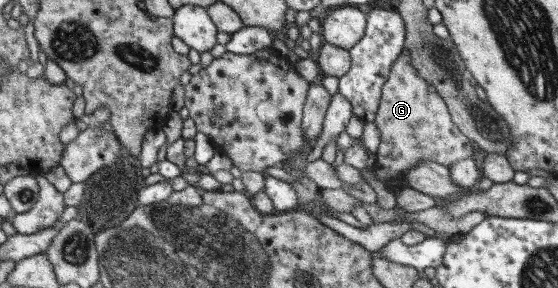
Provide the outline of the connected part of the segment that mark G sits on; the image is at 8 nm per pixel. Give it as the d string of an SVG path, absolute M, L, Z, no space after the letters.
M401 52L382 88L379 108L373 121L380 130L381 141L375 154L374 175L388 188L390 199L395 190L407 187L406 173L421 160L433 160L444 166L451 166L459 160L470 158L474 142L456 127L451 120L446 104L434 86L416 76L412 68L410 52Z

